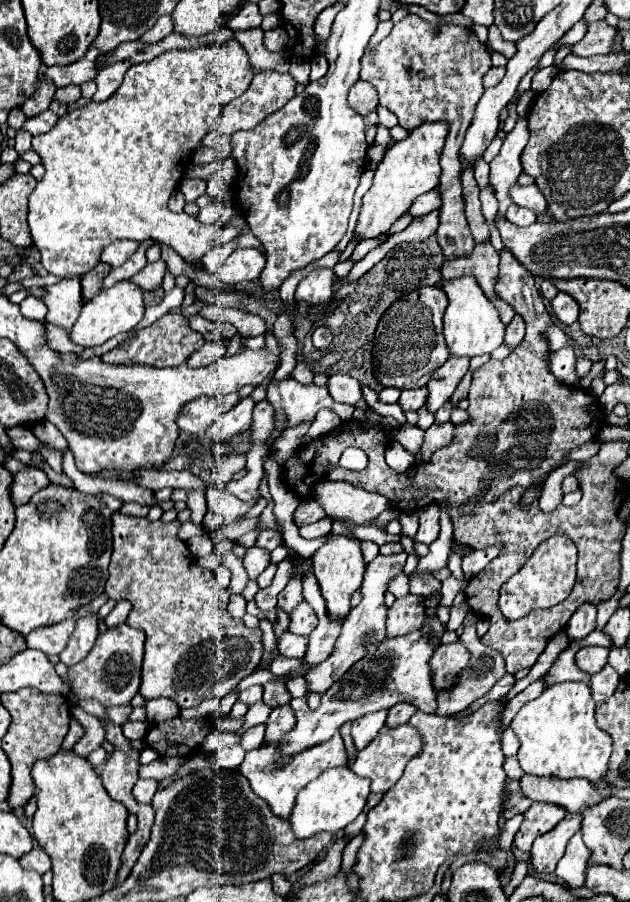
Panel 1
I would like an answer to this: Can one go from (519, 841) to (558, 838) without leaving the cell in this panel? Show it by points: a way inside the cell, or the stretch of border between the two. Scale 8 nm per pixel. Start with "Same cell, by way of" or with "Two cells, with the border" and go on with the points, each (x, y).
Two cells, with the border (529, 852), (536, 838), (539, 838), (540, 836), (542, 836), (542, 834), (547, 834), (548, 832), (550, 832), (550, 830), (553, 830), (568, 814)

